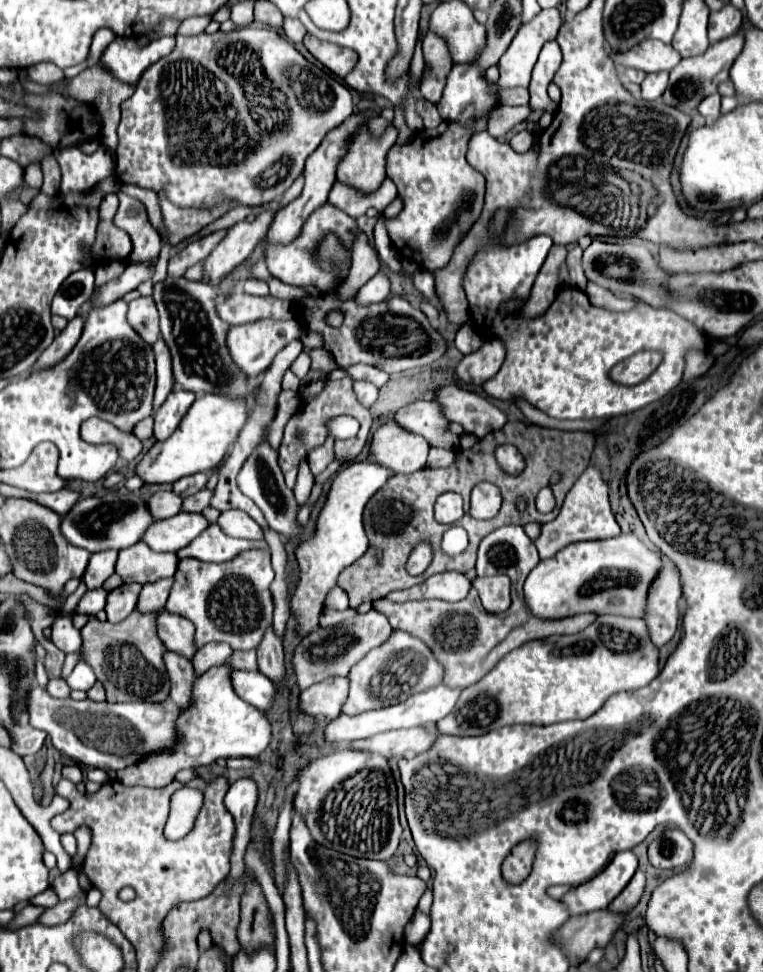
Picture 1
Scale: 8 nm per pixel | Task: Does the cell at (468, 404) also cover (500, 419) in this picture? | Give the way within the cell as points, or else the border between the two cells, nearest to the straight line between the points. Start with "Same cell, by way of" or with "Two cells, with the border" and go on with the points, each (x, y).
Same cell, by way of (495, 415)

